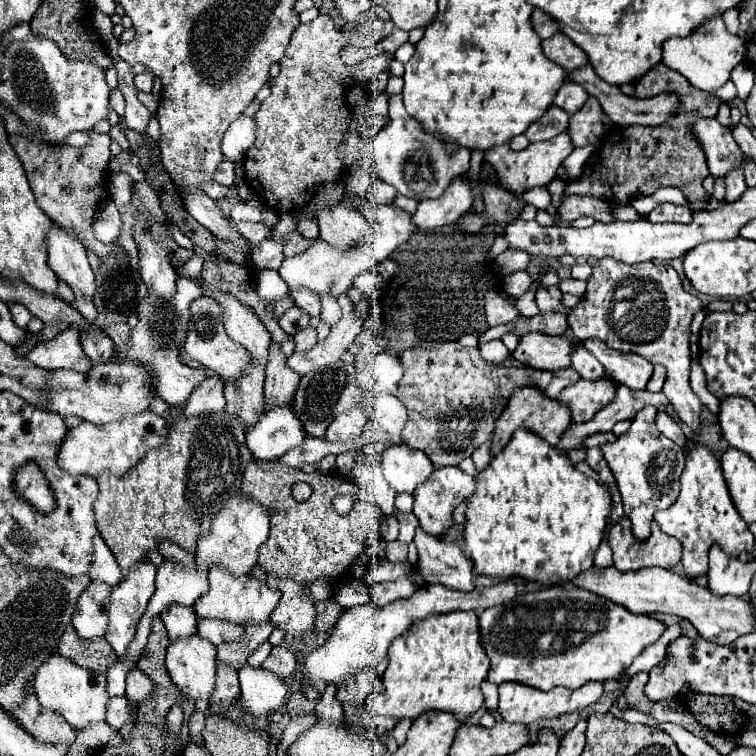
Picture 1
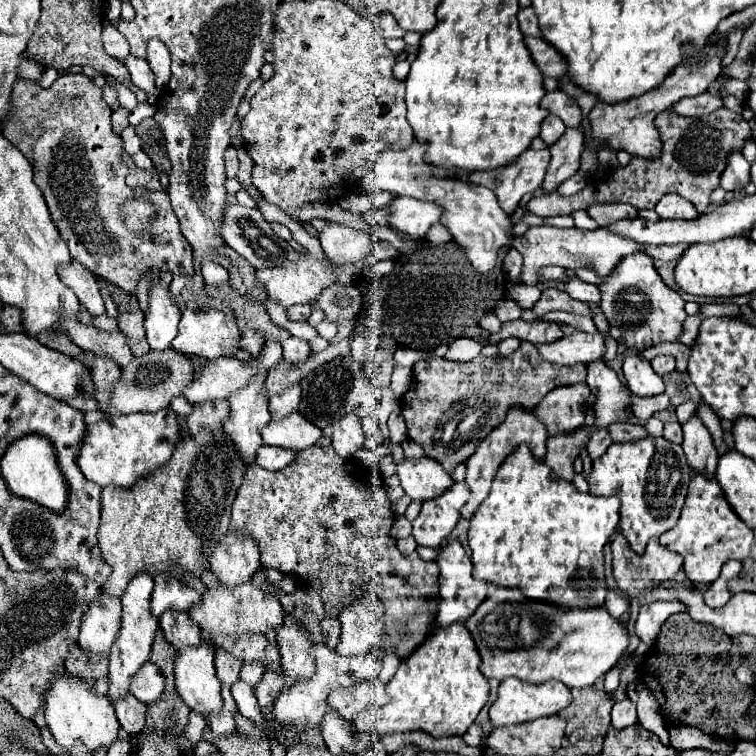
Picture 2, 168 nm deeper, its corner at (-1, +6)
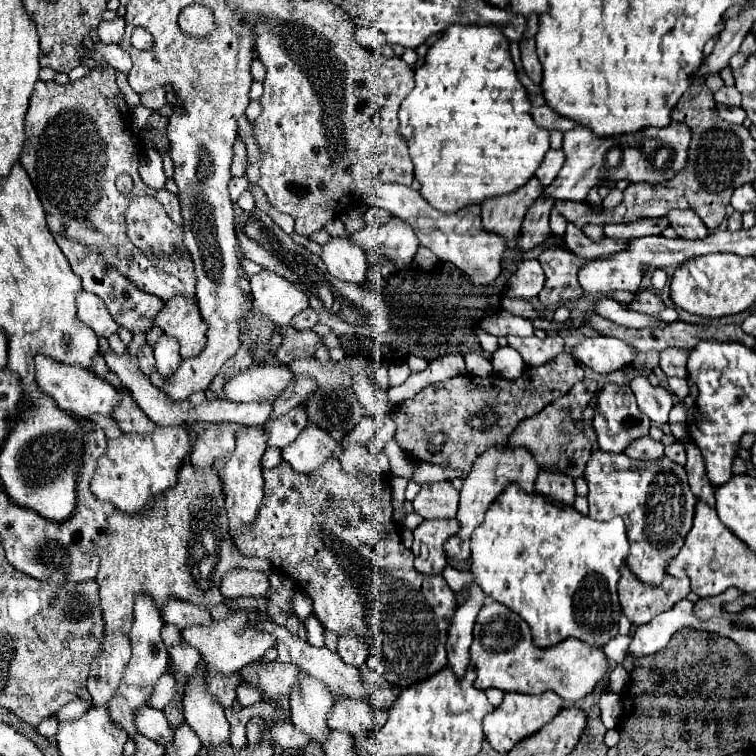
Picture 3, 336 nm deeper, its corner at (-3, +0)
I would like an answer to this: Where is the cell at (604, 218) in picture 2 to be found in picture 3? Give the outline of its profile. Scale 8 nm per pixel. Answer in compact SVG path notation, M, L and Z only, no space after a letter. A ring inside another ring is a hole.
M666 217L662 219L640 219L634 223L620 223L620 225L606 225L604 227L604 235L612 237L612 239L640 239L640 237L648 237L648 235L662 235L662 231L670 225L670 221Z

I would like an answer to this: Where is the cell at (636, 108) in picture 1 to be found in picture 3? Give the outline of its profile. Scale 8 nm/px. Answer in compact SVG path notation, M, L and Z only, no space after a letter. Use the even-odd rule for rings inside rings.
M718 105L716 113L730 123L744 123L746 121L746 111L742 107L726 107L726 105Z

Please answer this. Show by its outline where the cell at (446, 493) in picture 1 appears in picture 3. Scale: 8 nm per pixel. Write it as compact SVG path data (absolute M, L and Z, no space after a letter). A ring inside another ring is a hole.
M426 519L414 529L414 569L422 575L440 575L444 571L446 555L444 543L458 533L456 519Z

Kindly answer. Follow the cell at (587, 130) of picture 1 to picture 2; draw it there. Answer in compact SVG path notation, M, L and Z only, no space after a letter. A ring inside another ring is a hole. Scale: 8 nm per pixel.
M568 127L566 133L550 147L552 161L542 183L546 193L552 193L562 181L578 173L582 149L584 149L584 131L580 127Z

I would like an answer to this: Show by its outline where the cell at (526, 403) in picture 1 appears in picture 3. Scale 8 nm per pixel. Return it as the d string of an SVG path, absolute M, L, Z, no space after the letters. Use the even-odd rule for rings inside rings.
M490 447L480 459L476 459L472 471L468 473L468 477L464 479L464 485L460 489L460 509L458 509L458 523L460 523L460 531L446 541L446 557L456 561L456 563L464 563L468 561L468 543L470 543L470 535L472 531L478 527L478 523L482 523L484 513L488 511L488 507L496 501L496 497L510 485L510 483L518 483L522 487L522 491L532 493L534 491L534 479L538 475L538 465L534 463L534 457L530 455L530 451L524 449L510 449L510 447Z

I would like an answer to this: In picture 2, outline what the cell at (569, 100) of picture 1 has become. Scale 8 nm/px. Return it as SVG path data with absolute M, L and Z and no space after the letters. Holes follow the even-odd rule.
M554 91L554 93L546 93L542 99L544 109L548 109L550 113L558 115L566 127L578 127L582 121L582 111L578 107L578 103L574 101L572 95L568 95L566 91Z

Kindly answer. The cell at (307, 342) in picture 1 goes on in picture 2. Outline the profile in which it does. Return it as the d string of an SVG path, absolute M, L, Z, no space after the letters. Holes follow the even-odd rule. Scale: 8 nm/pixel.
M290 337L282 343L284 347L284 359L290 361L290 363L302 363L306 361L306 357L310 355L310 347L308 347L308 341L304 339L298 339L298 337Z

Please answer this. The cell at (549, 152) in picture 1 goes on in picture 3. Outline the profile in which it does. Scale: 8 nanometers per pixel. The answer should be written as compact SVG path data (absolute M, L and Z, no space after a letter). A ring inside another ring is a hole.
M530 179L526 187L520 187L518 191L504 195L500 199L488 199L482 203L482 227L488 233L500 235L502 239L510 241L518 237L522 219L528 211L528 207L542 195L544 187L538 179Z

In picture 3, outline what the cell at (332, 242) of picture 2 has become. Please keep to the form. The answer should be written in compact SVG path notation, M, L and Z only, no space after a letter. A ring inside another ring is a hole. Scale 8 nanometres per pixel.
M330 239L322 249L322 261L332 277L362 285L366 279L366 255L348 239Z

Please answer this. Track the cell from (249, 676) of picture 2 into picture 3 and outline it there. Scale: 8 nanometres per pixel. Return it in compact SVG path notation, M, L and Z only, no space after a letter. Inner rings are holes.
M252 685L238 687L236 693L238 693L238 695L236 695L236 701L238 701L242 707L250 707L250 705L262 701L262 693L260 693L256 687L252 687Z

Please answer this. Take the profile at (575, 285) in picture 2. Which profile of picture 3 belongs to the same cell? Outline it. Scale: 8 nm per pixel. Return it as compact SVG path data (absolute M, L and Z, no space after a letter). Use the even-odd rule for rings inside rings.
M602 299L596 303L596 313L614 321L614 323L620 323L620 325L628 325L628 327L648 327L648 325L666 325L650 315L644 315L644 313L636 313L636 311L628 311L624 305L612 301L612 299Z

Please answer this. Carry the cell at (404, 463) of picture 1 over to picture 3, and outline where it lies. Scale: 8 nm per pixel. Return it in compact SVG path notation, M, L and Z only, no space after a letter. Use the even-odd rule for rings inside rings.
M450 481L428 483L422 485L412 505L424 519L452 519L458 511L458 491Z

